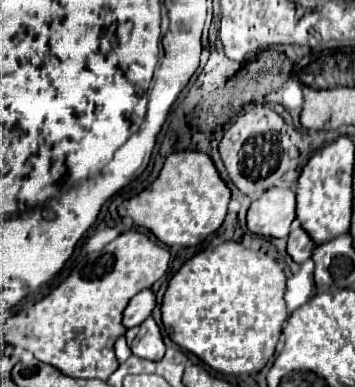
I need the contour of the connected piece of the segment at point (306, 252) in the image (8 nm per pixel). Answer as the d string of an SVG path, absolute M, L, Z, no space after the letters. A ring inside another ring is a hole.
M294 226L294 230L288 236L288 254L292 256L292 260L302 264L312 256L312 250L314 250L314 242L310 240L310 236L300 226Z

